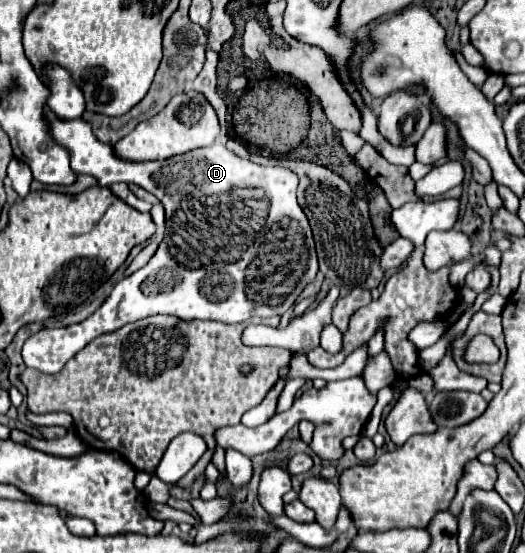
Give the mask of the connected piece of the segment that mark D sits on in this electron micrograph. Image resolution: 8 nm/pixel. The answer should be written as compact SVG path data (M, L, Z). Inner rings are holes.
M44 107L44 111L52 129L52 137L70 151L72 171L92 175L96 177L98 185L104 187L122 181L128 185L134 183L156 195L166 211L166 235L150 263L118 281L108 299L88 319L64 329L42 329L36 335L28 337L22 347L22 359L26 367L38 369L42 373L58 373L66 365L66 361L74 357L94 337L158 313L176 315L180 319L210 319L222 323L248 321L256 313L262 313L262 317L264 313L266 317L282 315L294 305L300 291L314 281L318 273L318 259L314 251L312 229L300 205L296 203L298 177L292 171L284 167L262 167L248 159L240 159L220 143L204 149L194 149L164 161L120 161L112 153L110 145L104 145L94 137L92 127L86 121L60 121L52 115L48 107Z

